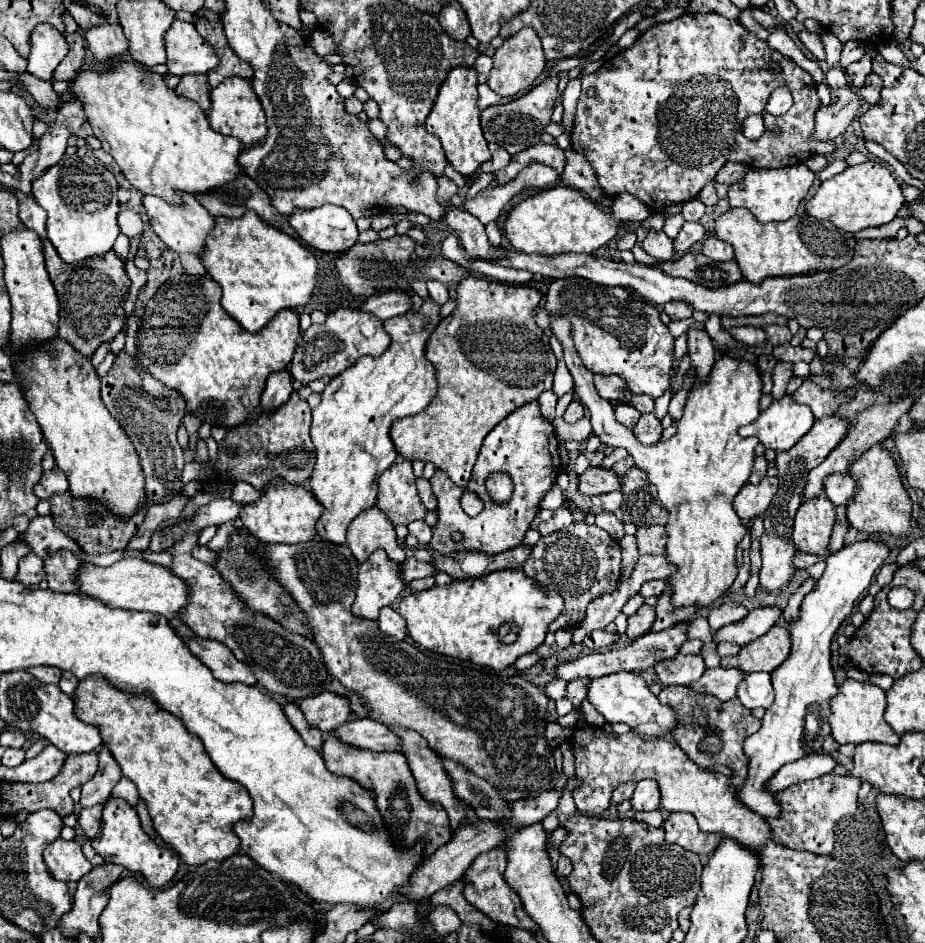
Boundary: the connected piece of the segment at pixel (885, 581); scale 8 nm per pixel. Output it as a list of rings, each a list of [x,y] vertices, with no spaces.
[[[894,563],[884,565],[876,575],[876,582],[881,587],[889,585],[897,568],[898,566]]]

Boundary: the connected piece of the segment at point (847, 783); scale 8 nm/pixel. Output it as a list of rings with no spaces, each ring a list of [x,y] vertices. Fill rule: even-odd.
[[[825,774],[815,780],[799,782],[797,786],[789,786],[777,792],[777,800],[781,802],[781,818],[771,818],[767,824],[771,826],[773,840],[781,846],[789,846],[793,850],[813,852],[819,856],[827,856],[833,852],[833,828],[845,814],[853,814],[857,810],[857,792],[861,780],[845,774]]]

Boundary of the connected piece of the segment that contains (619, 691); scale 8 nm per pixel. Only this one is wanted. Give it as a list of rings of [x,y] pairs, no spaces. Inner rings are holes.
[[[615,672],[609,676],[601,676],[589,682],[587,686],[587,700],[597,708],[603,718],[613,724],[613,722],[623,722],[629,724],[637,734],[645,736],[663,736],[669,734],[675,726],[675,714],[669,706],[659,704],[657,696],[653,696],[645,684],[645,680],[633,672]]]

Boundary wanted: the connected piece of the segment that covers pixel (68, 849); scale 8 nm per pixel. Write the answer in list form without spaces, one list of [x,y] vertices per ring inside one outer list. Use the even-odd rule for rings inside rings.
[[[59,838],[51,842],[43,852],[43,860],[49,876],[61,882],[79,882],[93,868],[83,856],[81,844],[77,840],[67,842]]]

